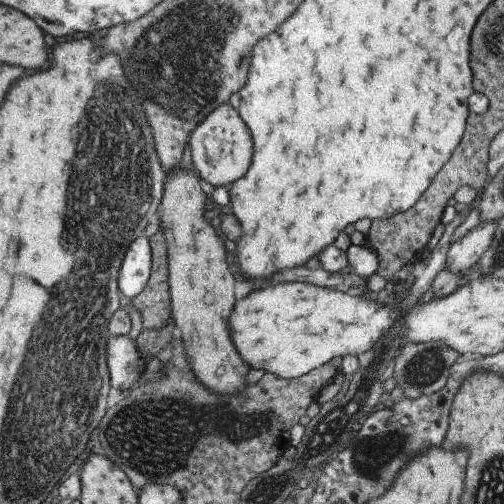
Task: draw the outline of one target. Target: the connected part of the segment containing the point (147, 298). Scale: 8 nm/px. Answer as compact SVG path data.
M158 232L152 238L151 255L154 264L147 287L132 299L132 304L143 316L143 329L156 328L156 322L164 324L170 316L171 294L168 292L168 256L164 234Z

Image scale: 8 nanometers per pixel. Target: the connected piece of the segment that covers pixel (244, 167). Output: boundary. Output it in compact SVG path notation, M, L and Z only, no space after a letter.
M224 104L216 107L192 132L190 136L192 162L202 180L212 186L228 186L242 178L252 164L252 138L248 126L240 118L240 114Z

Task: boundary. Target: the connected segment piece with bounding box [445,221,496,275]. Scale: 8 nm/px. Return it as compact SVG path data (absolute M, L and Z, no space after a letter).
M495 222L482 223L455 243L446 255L447 271L462 275L475 262L480 262L480 256L488 250L495 233Z

